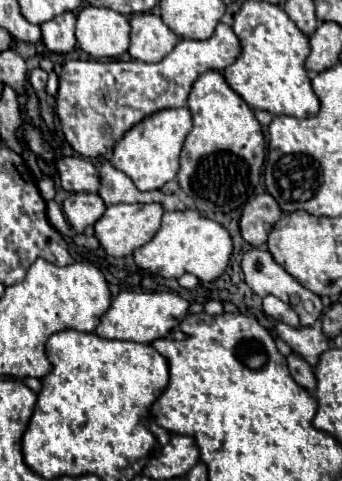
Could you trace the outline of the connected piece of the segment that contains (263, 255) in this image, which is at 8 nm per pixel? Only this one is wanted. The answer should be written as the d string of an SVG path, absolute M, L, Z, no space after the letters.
M253 248L249 252L245 252L243 256L243 262L241 262L241 268L243 268L243 274L245 274L245 282L247 286L257 294L257 296L277 296L281 298L283 302L287 302L301 318L301 324L303 326L311 326L323 312L323 304L321 304L321 298L317 294L313 294L311 290L307 290L305 286L301 286L283 266L279 266L275 262L275 258L267 252L267 250L261 250L261 248Z

